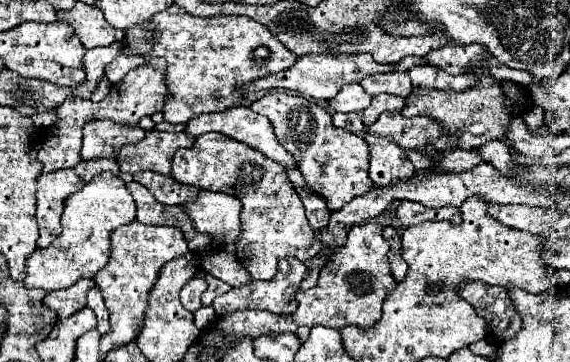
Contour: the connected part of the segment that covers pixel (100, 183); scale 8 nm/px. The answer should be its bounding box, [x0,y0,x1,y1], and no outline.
[27,171,135,291]

